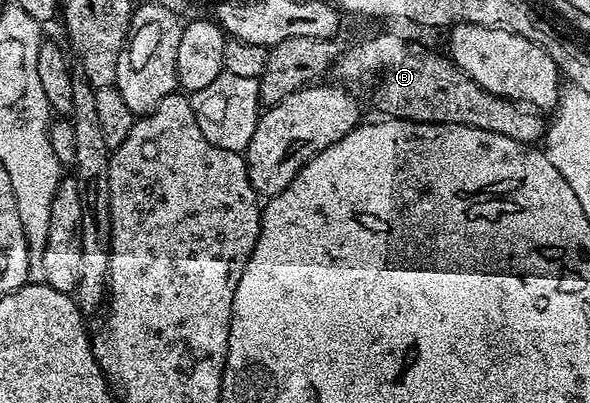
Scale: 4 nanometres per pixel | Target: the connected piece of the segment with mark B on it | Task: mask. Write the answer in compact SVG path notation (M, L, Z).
M375 36L372 40L363 40L352 48L344 47L339 59L333 65L333 72L340 76L347 86L359 84L362 80L371 80L379 76L379 85L375 88L376 113L396 120L416 120L418 124L460 124L473 126L477 130L489 130L493 134L505 134L505 138L513 138L522 144L534 145L545 136L545 120L538 111L524 106L514 100L506 100L500 96L489 94L473 78L468 76L451 61L450 55L439 52L426 52L419 44L410 44L407 40L398 40L395 36Z

